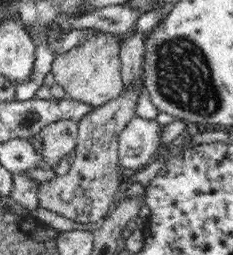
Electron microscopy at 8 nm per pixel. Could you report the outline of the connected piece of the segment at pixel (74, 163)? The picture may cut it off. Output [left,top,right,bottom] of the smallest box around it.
[36,88,139,225]

